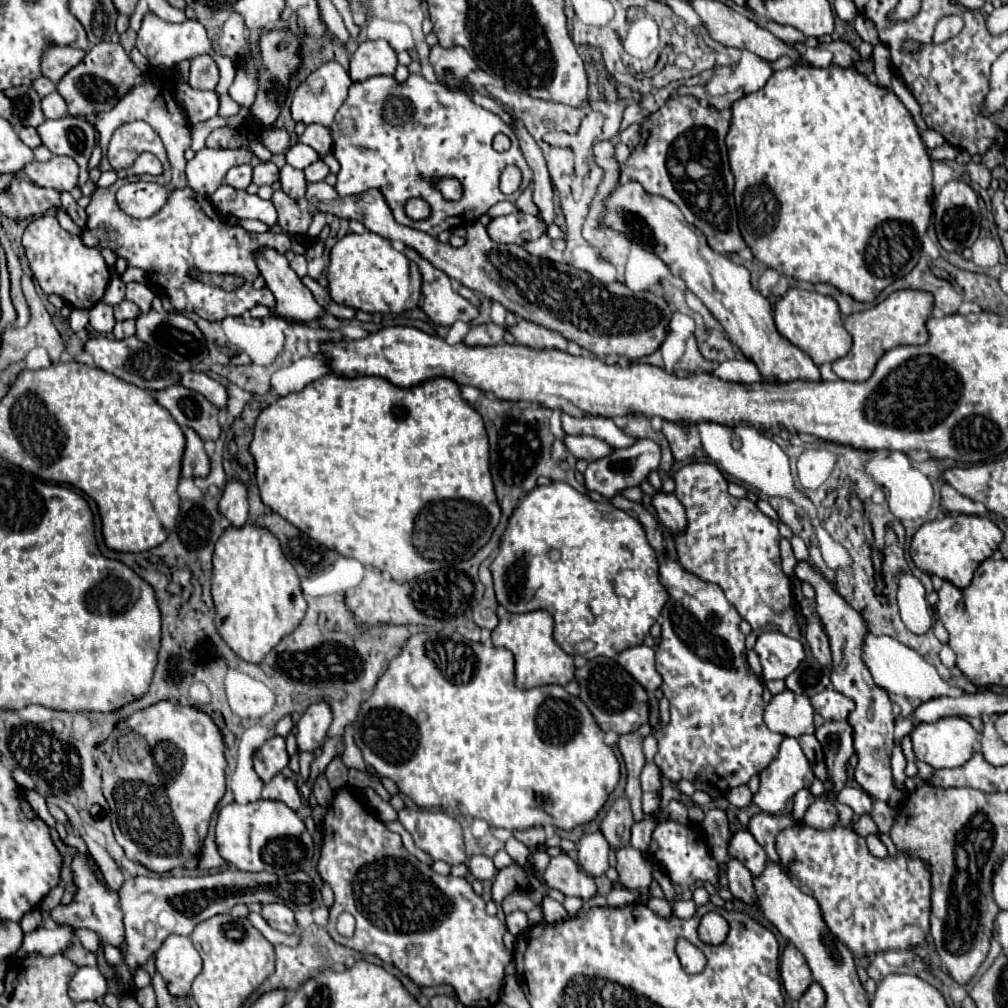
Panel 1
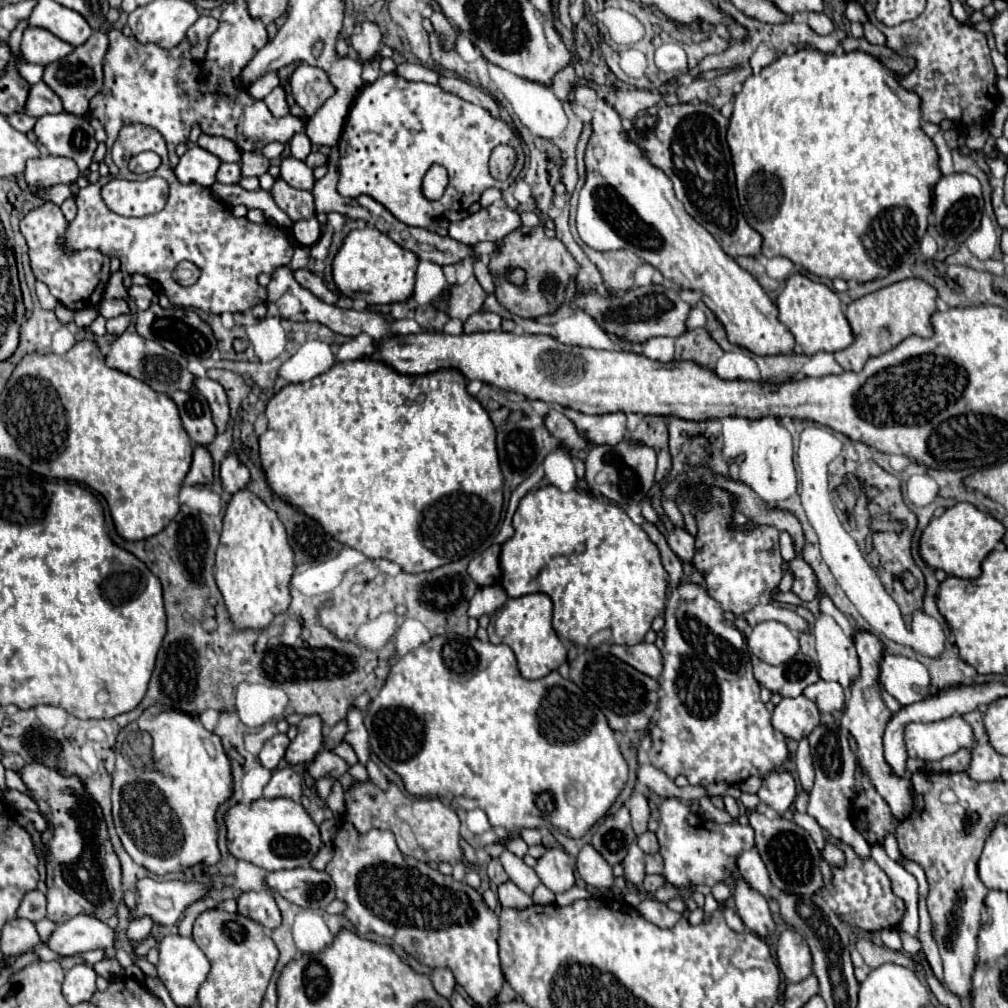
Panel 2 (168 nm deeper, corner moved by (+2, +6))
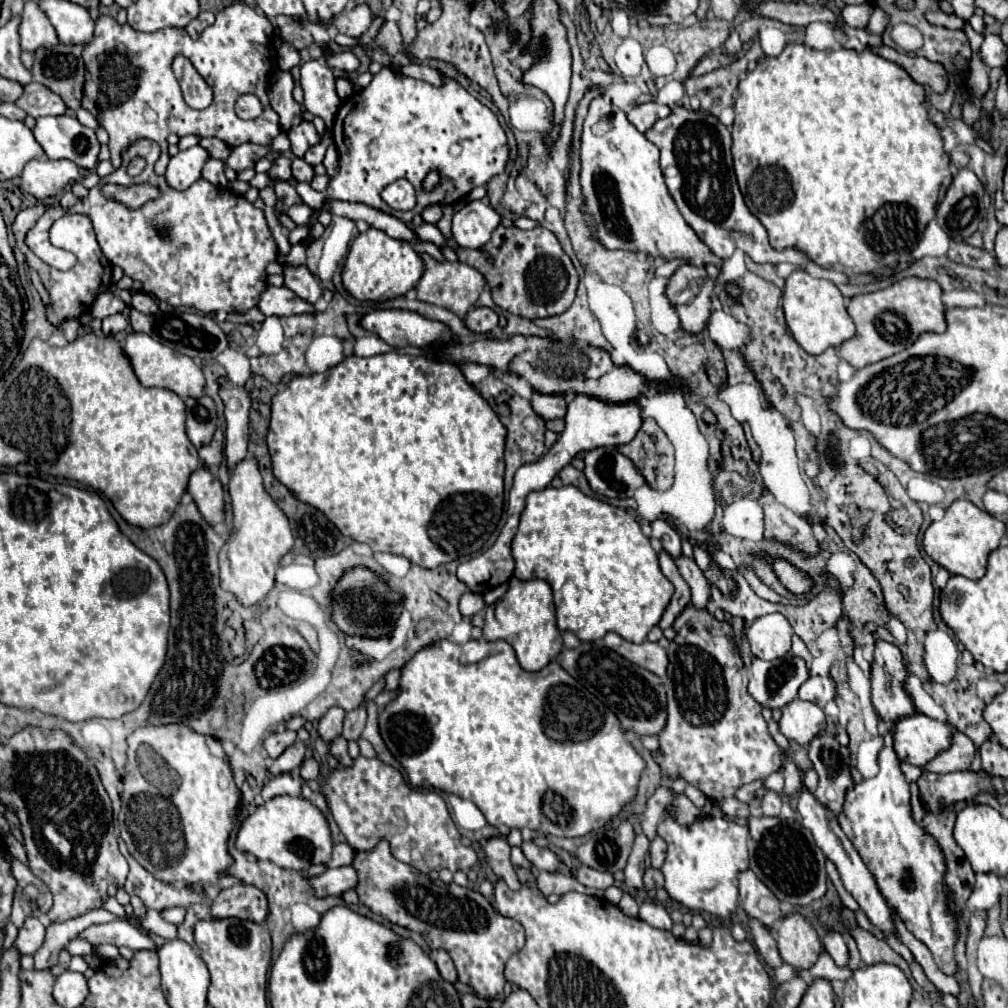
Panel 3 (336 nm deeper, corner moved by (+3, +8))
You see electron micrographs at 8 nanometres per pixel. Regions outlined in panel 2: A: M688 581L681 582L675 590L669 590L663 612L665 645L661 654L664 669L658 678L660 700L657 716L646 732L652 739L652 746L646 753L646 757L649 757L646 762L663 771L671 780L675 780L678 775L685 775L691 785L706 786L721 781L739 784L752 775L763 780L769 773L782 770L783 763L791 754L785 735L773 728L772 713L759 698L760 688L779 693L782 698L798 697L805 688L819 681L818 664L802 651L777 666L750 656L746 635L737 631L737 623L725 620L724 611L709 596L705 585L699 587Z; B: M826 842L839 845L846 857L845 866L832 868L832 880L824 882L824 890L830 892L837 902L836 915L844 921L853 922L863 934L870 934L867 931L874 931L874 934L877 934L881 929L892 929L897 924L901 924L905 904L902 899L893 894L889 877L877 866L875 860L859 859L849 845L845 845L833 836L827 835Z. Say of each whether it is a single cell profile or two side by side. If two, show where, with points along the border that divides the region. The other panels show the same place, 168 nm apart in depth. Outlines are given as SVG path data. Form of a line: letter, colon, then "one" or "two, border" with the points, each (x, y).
A: two, border (750, 656), (752, 675), (760, 687)
B: one

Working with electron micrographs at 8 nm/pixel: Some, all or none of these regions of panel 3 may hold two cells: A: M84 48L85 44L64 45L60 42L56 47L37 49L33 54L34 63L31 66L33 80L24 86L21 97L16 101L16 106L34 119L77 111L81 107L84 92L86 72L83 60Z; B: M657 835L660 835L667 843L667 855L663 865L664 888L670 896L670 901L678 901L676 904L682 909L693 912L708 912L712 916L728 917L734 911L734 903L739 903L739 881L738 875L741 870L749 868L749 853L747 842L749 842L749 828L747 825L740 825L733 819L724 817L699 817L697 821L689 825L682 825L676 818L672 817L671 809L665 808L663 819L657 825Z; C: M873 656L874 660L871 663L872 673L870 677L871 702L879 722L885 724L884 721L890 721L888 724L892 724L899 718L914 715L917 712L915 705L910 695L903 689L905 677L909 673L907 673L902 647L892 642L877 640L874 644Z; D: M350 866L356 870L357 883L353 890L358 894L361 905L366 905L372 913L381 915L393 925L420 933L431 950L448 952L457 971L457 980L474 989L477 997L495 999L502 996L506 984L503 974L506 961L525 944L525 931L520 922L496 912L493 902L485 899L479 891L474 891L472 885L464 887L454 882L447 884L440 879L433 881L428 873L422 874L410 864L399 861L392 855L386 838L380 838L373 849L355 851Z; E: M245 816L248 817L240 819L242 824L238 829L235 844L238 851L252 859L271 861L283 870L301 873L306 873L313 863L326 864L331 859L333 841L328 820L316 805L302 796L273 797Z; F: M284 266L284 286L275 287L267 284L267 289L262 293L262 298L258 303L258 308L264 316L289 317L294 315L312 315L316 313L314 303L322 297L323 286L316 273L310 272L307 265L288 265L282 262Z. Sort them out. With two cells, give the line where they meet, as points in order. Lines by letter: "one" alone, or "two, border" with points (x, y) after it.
A: two, border (33, 80), (52, 90), (65, 104), (68, 111)
B: one
C: one
D: one
E: one
F: two, border (284, 286), (287, 286), (298, 296), (313, 304)

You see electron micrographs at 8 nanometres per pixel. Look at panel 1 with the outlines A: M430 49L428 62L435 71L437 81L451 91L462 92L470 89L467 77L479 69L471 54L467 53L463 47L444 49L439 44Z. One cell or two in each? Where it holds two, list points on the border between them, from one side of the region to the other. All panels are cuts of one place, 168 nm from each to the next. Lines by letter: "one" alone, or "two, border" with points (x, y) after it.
A: one

